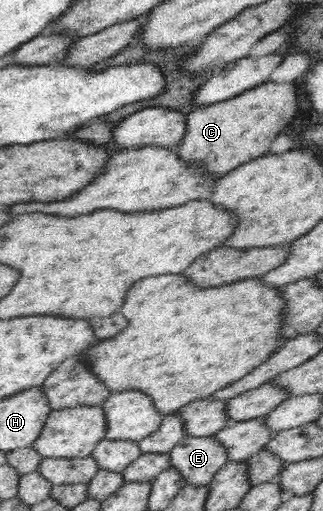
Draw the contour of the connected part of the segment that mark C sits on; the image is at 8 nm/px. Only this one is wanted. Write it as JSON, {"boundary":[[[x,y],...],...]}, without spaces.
{"boundary":[[[266,81],[232,99],[195,109],[187,116],[186,135],[176,148],[178,156],[187,164],[203,164],[209,174],[220,179],[270,150],[272,142],[295,119],[298,100],[298,81]]]}

